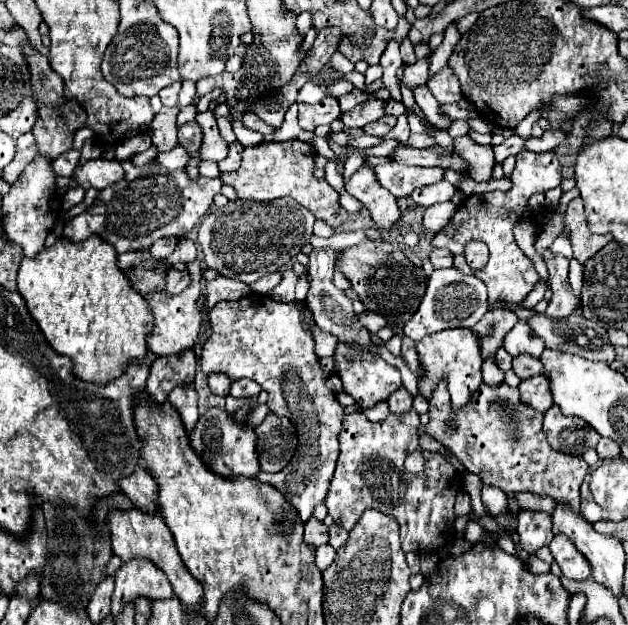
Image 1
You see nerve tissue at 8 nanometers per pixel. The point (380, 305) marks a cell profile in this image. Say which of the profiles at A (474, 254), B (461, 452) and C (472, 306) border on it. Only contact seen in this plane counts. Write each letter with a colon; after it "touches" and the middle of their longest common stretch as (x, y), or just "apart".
A: apart
B: apart
C: touches (418, 305)

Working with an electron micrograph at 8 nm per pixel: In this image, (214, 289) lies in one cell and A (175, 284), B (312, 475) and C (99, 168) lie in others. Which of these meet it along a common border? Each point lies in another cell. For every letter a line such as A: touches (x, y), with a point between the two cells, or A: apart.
A: apart
B: touches (230, 299)
C: apart

